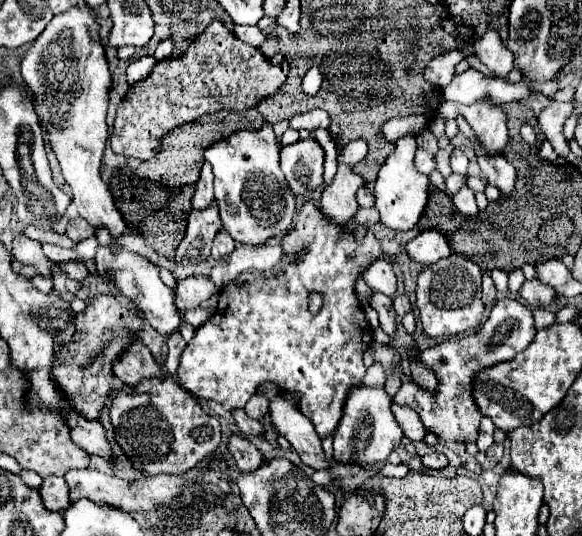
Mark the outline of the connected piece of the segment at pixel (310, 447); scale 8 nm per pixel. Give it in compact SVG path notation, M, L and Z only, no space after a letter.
M274 400L268 408L274 428L292 444L302 462L312 468L326 468L328 462L320 446L320 436L314 432L314 424L298 412L298 406L286 400Z

